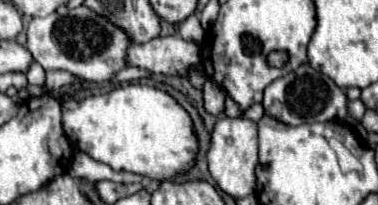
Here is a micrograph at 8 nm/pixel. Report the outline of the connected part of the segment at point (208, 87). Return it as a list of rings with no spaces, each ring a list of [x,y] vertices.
[[[209,78],[203,86],[203,108],[213,116],[221,116],[225,108],[225,90]]]

